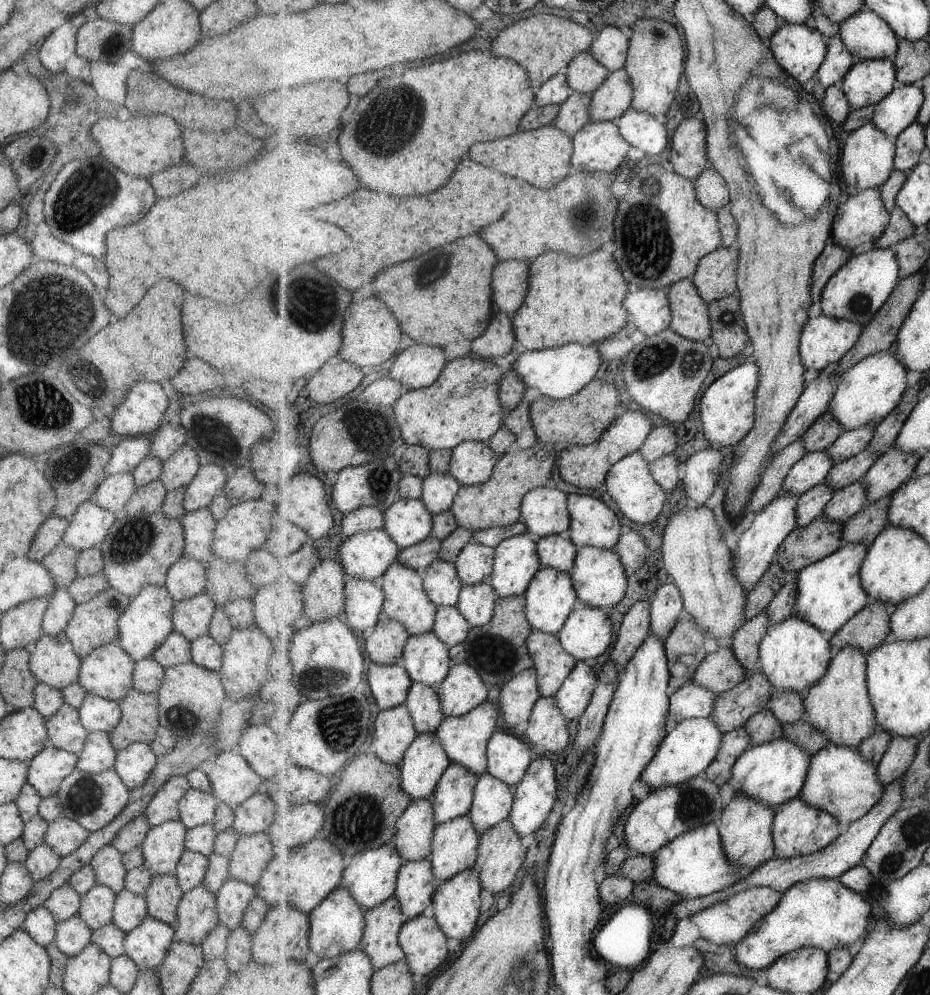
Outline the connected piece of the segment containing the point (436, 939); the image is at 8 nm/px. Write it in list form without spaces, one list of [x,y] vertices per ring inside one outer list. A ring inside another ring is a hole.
[[[421,915],[408,919],[400,932],[400,943],[406,952],[406,961],[420,978],[447,964],[447,940],[447,933],[434,916]]]

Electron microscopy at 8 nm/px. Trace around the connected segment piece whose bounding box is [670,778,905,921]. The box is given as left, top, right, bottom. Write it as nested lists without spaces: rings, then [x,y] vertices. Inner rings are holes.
[[[901,778],[899,781],[889,785],[884,792],[883,798],[863,818],[850,823],[848,830],[844,834],[839,835],[838,839],[834,840],[827,848],[812,855],[803,855],[792,859],[773,858],[755,870],[744,872],[744,875],[733,886],[703,898],[683,899],[670,910],[670,914],[677,921],[681,920],[681,918],[690,919],[702,910],[708,909],[710,906],[723,902],[730,896],[742,893],[750,888],[769,887],[774,888],[777,892],[784,893],[797,883],[802,883],[809,879],[839,879],[848,870],[861,864],[863,857],[878,837],[879,831],[885,826],[887,820],[901,808],[903,799],[905,798],[902,794]]]

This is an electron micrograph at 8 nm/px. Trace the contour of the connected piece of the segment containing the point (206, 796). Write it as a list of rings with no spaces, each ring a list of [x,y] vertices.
[[[189,789],[178,802],[178,819],[186,829],[211,823],[218,800],[211,793]]]

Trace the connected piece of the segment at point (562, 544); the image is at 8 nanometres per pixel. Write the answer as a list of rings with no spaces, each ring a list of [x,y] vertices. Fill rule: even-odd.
[[[568,531],[536,538],[538,551],[543,567],[551,567],[561,572],[570,573],[574,567],[578,549],[581,547],[571,540]]]

